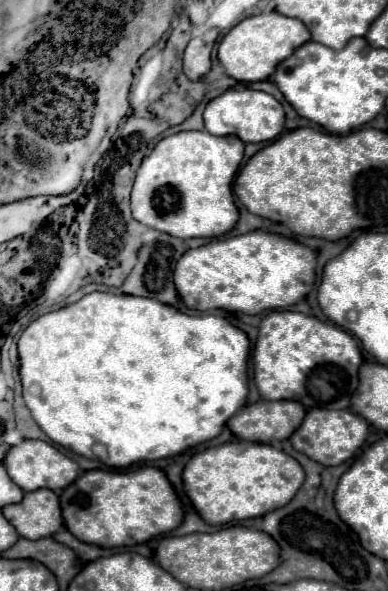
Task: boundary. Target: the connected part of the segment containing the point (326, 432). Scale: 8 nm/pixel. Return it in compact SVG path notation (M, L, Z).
M314 407L308 411L304 423L300 425L298 431L294 431L290 441L296 451L304 453L306 457L314 459L320 465L332 467L352 459L354 453L364 445L366 435L368 435L368 423L364 417L354 415L350 411L332 411L332 409Z

